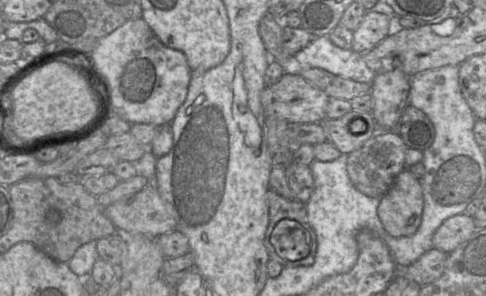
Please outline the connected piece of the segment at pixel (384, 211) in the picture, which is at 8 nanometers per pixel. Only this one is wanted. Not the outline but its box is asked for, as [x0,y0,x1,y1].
[377,168,423,237]

